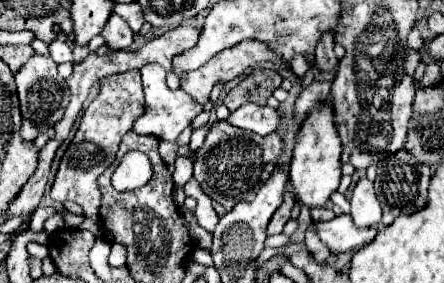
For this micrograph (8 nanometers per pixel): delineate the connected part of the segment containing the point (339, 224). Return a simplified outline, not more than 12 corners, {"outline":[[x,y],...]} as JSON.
{"outline":[[347,214],[311,222],[331,254],[359,250],[377,226],[355,228]]}

